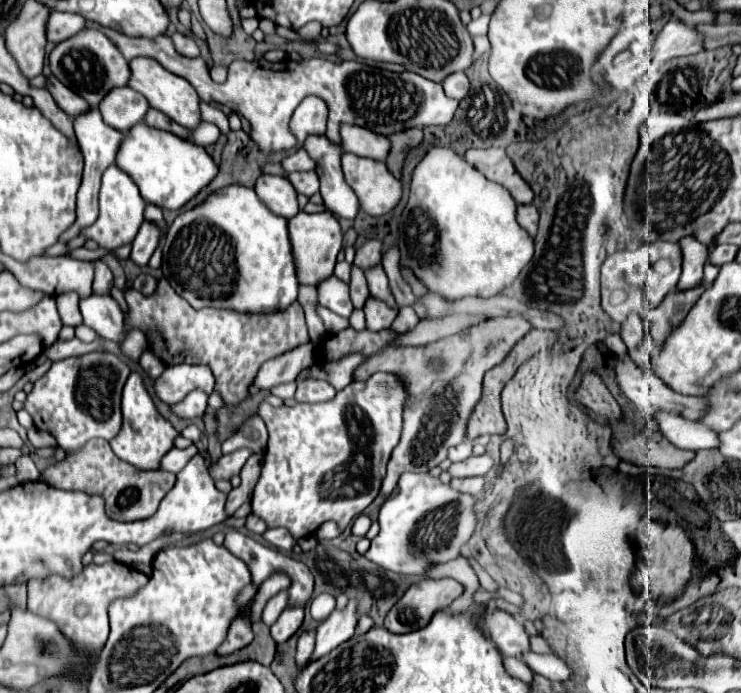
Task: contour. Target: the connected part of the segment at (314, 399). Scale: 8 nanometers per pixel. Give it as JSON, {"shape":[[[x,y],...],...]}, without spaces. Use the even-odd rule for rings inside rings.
{"shape":[[[304,379],[298,383],[296,399],[300,403],[320,403],[330,401],[336,395],[336,389],[324,379]]]}

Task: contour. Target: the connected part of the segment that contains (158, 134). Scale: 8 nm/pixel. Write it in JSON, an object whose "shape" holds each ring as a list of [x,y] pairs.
{"shape":[[[136,123],[136,127],[126,133],[120,153],[116,153],[116,167],[132,177],[140,189],[140,195],[148,203],[166,209],[180,209],[186,205],[188,199],[206,187],[218,173],[218,167],[204,147],[180,139],[168,131],[156,131],[146,123]]]}

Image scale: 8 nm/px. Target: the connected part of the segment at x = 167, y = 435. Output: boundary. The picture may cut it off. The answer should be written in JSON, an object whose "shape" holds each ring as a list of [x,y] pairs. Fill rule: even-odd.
{"shape":[[[130,373],[122,389],[122,419],[124,423],[120,427],[120,435],[110,441],[112,451],[138,469],[160,469],[160,461],[174,447],[178,431],[156,411],[138,373]]]}

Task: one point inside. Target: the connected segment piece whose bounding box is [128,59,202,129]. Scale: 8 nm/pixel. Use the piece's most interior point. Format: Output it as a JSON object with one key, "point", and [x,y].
{"point":[168,93]}

